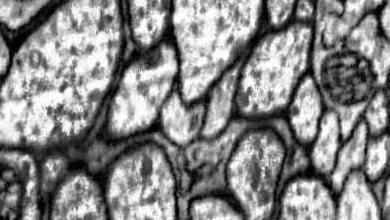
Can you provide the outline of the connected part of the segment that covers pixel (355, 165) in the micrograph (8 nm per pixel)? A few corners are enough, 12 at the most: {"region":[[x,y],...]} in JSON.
{"region":[[359,121],[339,149],[327,183],[341,193],[345,177],[365,163],[369,133]]}

